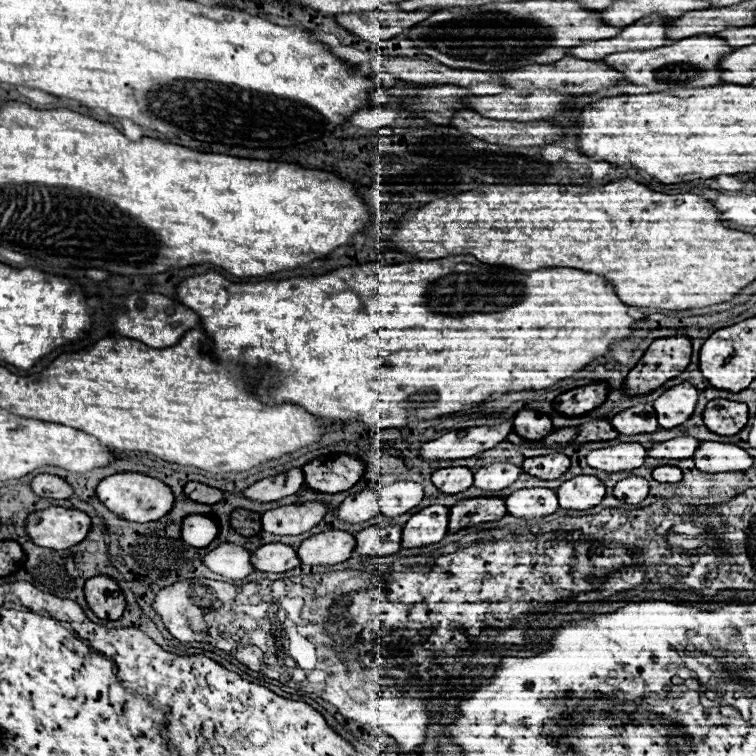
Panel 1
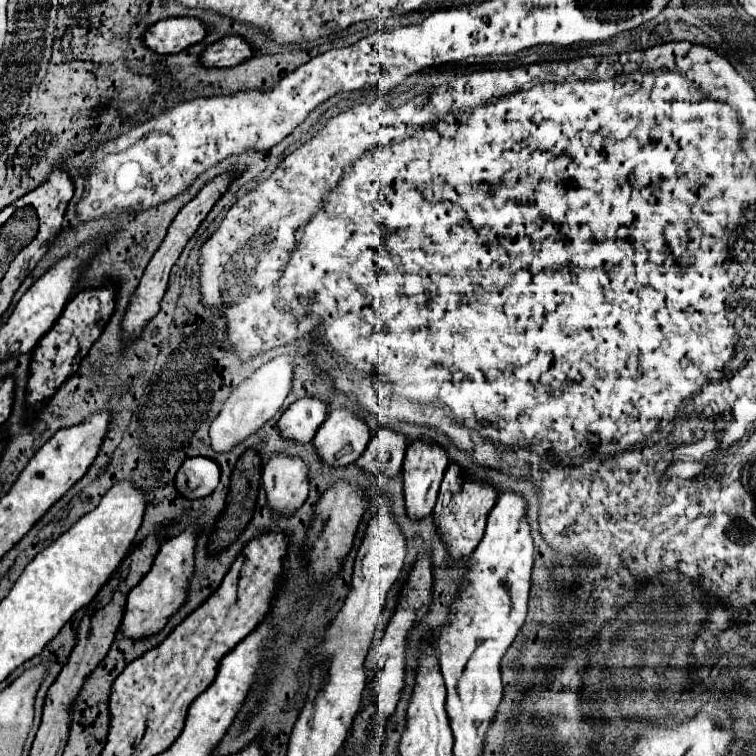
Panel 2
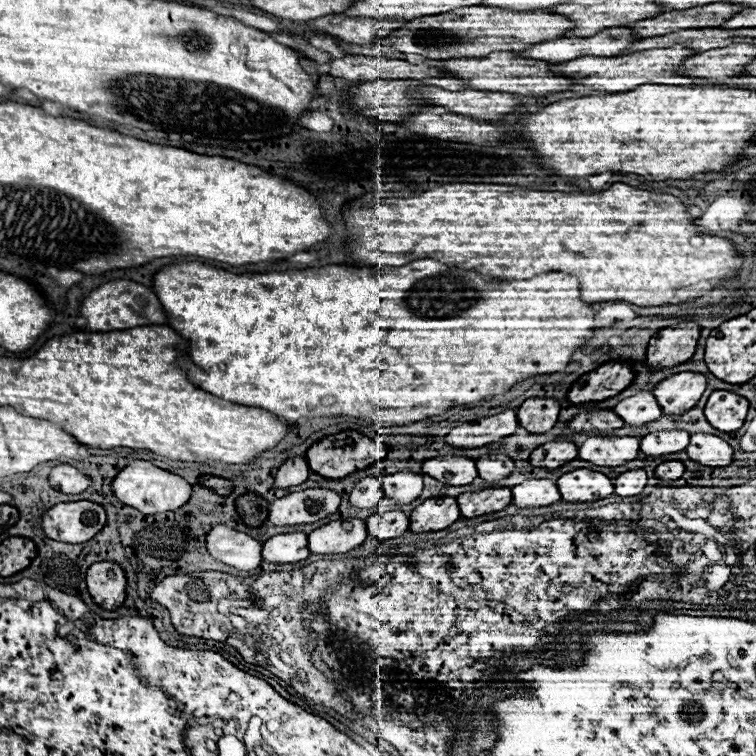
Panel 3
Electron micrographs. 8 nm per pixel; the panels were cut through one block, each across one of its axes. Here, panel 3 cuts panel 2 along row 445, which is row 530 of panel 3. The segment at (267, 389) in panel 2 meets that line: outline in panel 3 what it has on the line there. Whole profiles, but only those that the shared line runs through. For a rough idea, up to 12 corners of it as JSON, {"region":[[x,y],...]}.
{"region":[[216,524],[208,552],[238,570],[256,570],[262,544]]}

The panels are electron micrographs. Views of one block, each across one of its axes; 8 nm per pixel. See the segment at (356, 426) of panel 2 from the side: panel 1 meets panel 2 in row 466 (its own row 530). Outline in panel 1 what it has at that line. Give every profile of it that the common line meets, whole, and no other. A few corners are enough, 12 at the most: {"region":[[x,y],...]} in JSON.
{"region":[[342,530],[304,540],[298,558],[308,566],[346,562],[354,536]]}

